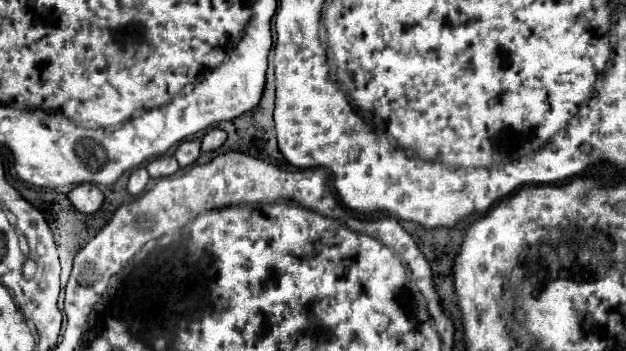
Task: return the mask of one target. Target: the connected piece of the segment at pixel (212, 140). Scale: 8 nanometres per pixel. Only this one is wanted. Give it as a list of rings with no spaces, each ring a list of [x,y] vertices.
[[[212,128],[202,138],[202,150],[206,150],[206,152],[216,150],[216,148],[220,148],[224,144],[224,140],[226,140],[226,132],[220,130],[220,128]]]

